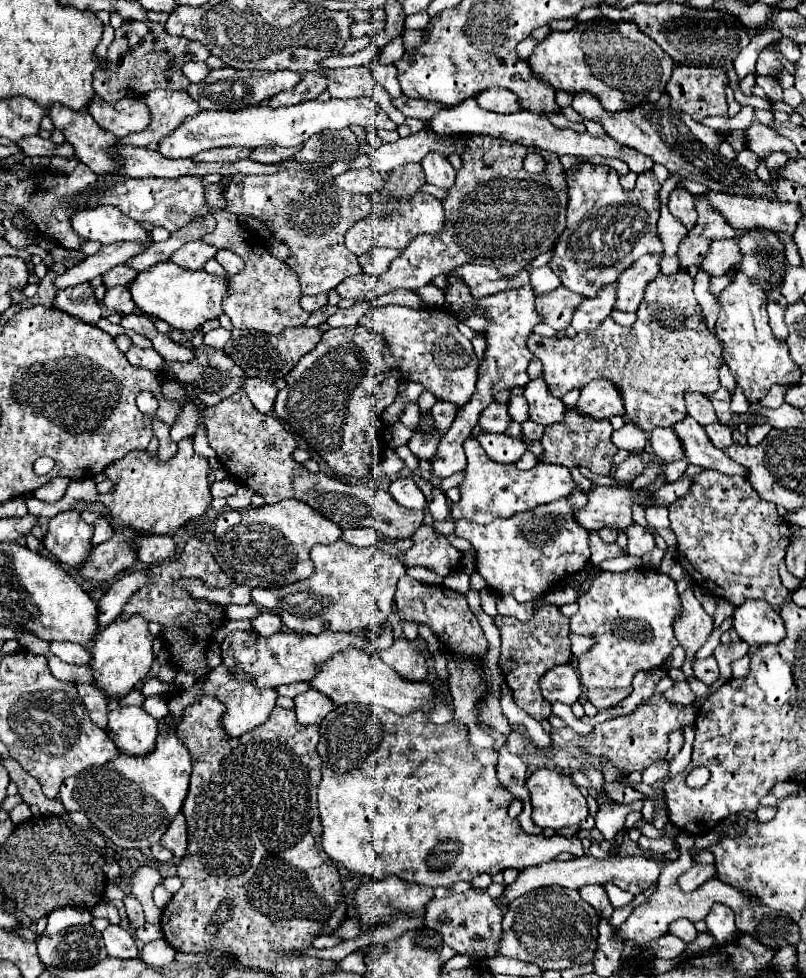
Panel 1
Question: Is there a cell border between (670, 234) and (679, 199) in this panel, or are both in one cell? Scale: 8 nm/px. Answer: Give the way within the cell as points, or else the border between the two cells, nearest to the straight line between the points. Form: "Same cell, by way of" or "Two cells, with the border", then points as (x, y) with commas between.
Two cells, with the border (669, 209), (669, 211), (673, 215), (675, 215), (675, 217), (678, 217), (681, 220), (681, 223), (683, 223), (683, 225), (689, 230)

